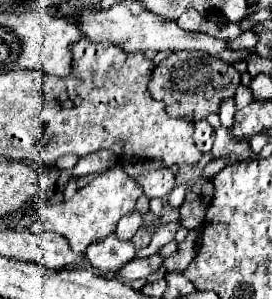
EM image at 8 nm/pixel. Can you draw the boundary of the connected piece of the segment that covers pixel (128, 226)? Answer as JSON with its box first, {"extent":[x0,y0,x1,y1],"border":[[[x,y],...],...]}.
{"extent":[116,211,142,239],"border":[[[132,211],[132,213],[128,213],[128,215],[124,215],[124,217],[120,219],[120,223],[118,223],[118,227],[116,227],[116,233],[118,233],[118,237],[122,237],[122,239],[132,239],[134,233],[140,229],[140,225],[142,225],[140,213],[138,213],[138,211]]]}

